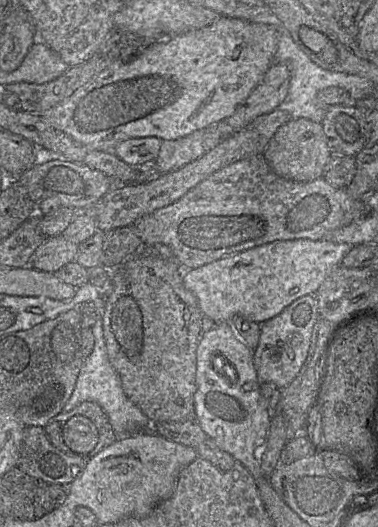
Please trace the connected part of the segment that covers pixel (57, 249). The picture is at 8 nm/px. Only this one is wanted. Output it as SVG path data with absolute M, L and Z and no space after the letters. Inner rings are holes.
M62 235L46 238L34 252L28 266L40 271L56 272L64 265L75 261L78 246Z

